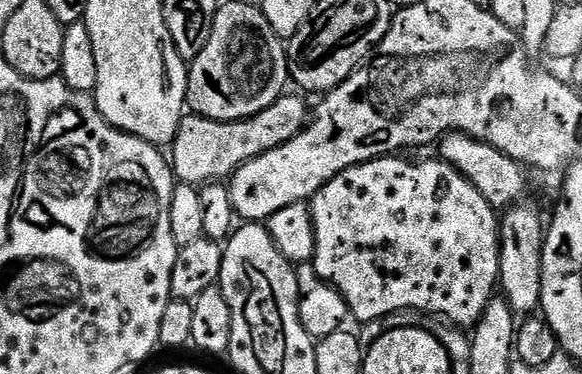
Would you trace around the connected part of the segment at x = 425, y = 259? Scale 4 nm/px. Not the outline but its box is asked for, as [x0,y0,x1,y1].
[309,155,500,330]

